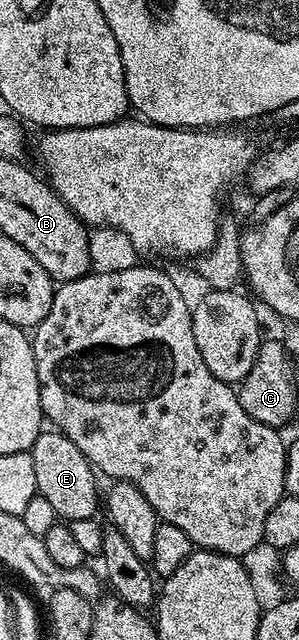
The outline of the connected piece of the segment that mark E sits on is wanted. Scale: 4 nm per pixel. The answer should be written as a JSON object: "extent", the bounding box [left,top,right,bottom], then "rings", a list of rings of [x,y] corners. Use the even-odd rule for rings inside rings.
{"extent":[32,433,102,524],"rings":[[[41,433],[32,446],[34,473],[38,476],[36,494],[46,497],[56,516],[69,524],[91,519],[97,514],[96,510],[99,507],[101,510],[102,507],[102,491],[96,488],[97,472],[92,462],[82,453],[82,449],[74,445],[74,441],[59,433],[51,434]]]}

